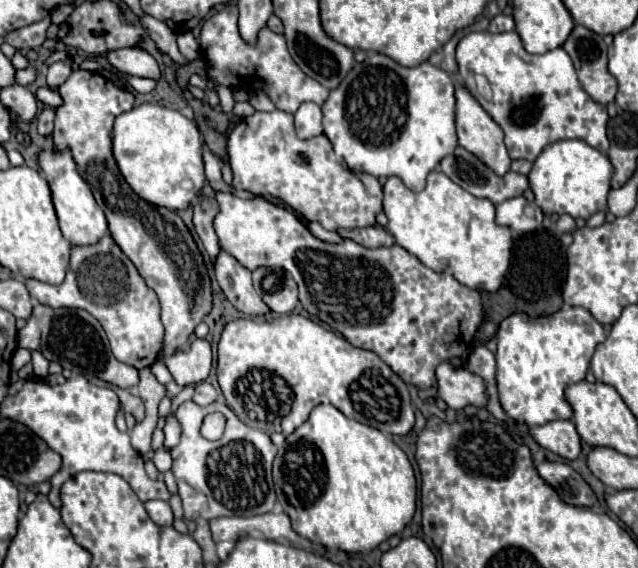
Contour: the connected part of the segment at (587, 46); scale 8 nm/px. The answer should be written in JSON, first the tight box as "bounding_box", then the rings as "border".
{"bounding_box":[562,24,618,104],"border":[[[578,24],[562,48],[572,58],[584,92],[600,104],[612,102],[618,92],[618,84],[606,68],[606,42],[602,36]]]}

